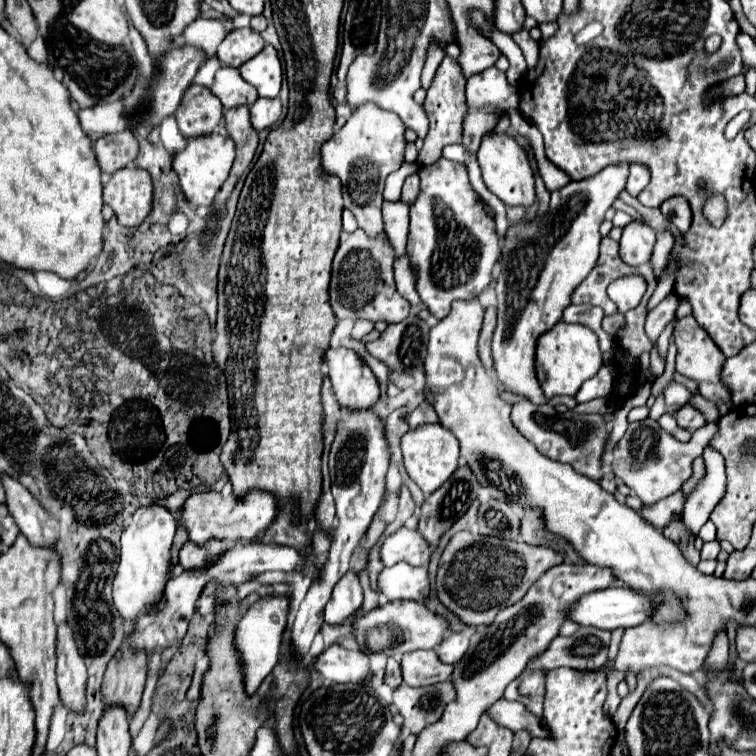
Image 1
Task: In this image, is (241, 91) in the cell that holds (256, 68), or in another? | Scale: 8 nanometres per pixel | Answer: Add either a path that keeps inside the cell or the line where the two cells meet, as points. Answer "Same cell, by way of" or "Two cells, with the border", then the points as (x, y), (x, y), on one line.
Two cells, with the border (238, 69), (240, 71), (240, 76), (242, 76), (242, 78), (246, 82), (248, 82), (248, 84), (252, 84), (252, 86), (256, 88), (259, 97)

